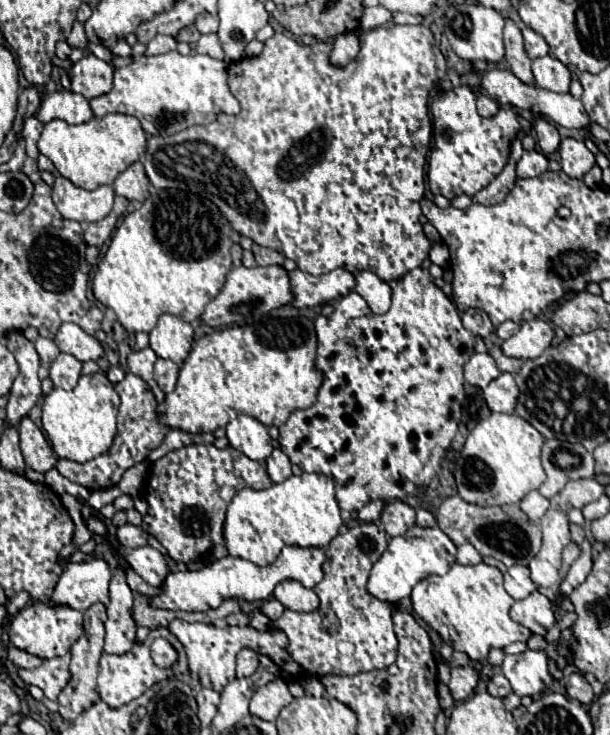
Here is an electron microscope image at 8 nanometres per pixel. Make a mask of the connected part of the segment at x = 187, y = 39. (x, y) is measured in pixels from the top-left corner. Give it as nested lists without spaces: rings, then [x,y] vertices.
[[[190,25],[190,27],[184,27],[174,39],[176,39],[176,41],[184,41],[184,43],[196,43],[198,37],[200,37],[198,29],[196,29],[194,25]]]

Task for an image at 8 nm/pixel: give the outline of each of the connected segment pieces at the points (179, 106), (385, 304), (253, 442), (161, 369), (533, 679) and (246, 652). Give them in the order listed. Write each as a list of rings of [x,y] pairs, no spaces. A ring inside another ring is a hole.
[[[178,51],[152,57],[142,55],[134,59],[134,63],[118,67],[114,71],[112,91],[90,99],[90,107],[96,117],[108,113],[134,115],[150,135],[174,135],[192,125],[208,125],[216,121],[220,113],[236,115],[240,111],[238,99],[228,89],[228,65],[232,63],[200,53],[186,57]]]
[[[372,271],[356,275],[356,293],[366,299],[374,313],[386,313],[390,309],[390,285]]]
[[[236,415],[226,427],[226,437],[234,449],[254,461],[264,461],[272,453],[268,427],[250,415]]]
[[[158,359],[154,365],[154,381],[164,393],[170,393],[176,387],[178,379],[178,365],[168,359]]]
[[[544,651],[506,655],[502,671],[518,697],[538,697],[554,683],[554,677],[548,673],[548,657]]]
[[[242,649],[238,653],[238,665],[236,665],[236,675],[238,677],[250,677],[256,669],[258,669],[260,661],[258,661],[258,653],[250,651],[250,649]]]

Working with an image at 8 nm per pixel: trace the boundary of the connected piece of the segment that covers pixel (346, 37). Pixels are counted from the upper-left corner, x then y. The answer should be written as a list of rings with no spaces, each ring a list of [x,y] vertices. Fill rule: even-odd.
[[[354,31],[338,35],[336,41],[332,41],[332,51],[328,55],[328,61],[334,67],[344,67],[348,65],[352,59],[356,59],[360,51],[360,43],[358,43],[358,35]]]

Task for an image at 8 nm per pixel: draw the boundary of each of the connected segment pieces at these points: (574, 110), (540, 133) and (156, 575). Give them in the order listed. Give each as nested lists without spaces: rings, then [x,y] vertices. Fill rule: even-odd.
[[[490,69],[482,75],[482,81],[480,81],[480,87],[488,93],[490,99],[494,99],[498,105],[512,105],[512,107],[518,107],[518,109],[530,109],[538,115],[544,115],[548,117],[550,121],[562,125],[562,127],[568,127],[568,129],[586,129],[590,125],[590,117],[586,115],[584,111],[584,105],[580,99],[574,99],[570,93],[552,93],[552,91],[544,91],[544,89],[538,89],[534,85],[526,85],[522,83],[520,79],[514,77],[512,71],[508,69]]]
[[[538,117],[536,123],[534,123],[534,131],[536,131],[536,137],[538,137],[540,149],[542,149],[546,155],[556,153],[556,149],[560,147],[560,135],[558,135],[556,125],[550,123],[550,121],[544,119],[544,117]]]
[[[150,545],[130,551],[126,555],[126,561],[148,585],[152,585],[156,589],[160,587],[160,583],[164,583],[168,571],[170,571],[164,555],[160,551],[156,551],[154,547],[150,547]]]

